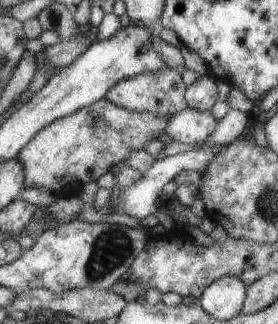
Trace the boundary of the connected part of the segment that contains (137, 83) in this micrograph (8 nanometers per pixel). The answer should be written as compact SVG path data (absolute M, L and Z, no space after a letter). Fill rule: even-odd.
M172 68L162 71L138 74L115 83L104 97L114 105L126 108L128 111L146 112L167 118L182 111L186 107L185 87L181 74Z

